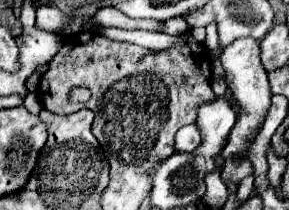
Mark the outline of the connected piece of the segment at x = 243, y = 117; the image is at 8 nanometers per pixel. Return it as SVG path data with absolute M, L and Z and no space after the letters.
M244 37L244 39L232 41L228 47L224 47L224 51L220 55L220 63L224 69L224 79L226 79L228 91L232 93L230 105L236 113L236 125L234 125L234 129L228 137L228 143L222 151L224 165L220 169L220 175L222 175L224 183L240 183L248 175L254 175L254 165L248 157L248 149L262 129L262 123L264 123L268 109L270 109L272 93L270 93L270 85L268 85L268 75L260 63L260 45L256 39Z

